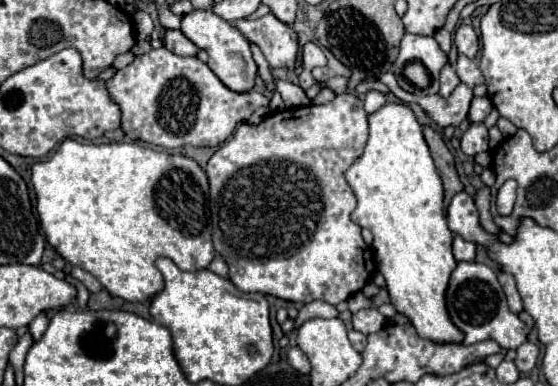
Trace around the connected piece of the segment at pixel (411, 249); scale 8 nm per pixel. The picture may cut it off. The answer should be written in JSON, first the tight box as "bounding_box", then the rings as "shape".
{"bounding_box":[346,103,464,343],"shape":[[[386,103],[368,117],[370,139],[362,157],[346,171],[346,181],[354,189],[358,207],[352,213],[352,221],[360,227],[368,227],[374,235],[374,257],[378,271],[386,279],[390,301],[398,313],[406,315],[416,333],[434,343],[462,343],[464,333],[450,321],[446,309],[446,289],[456,259],[452,255],[454,233],[446,225],[444,217],[444,191],[434,161],[428,153],[428,145],[422,135],[422,125],[416,121],[410,107],[400,103]]]}

